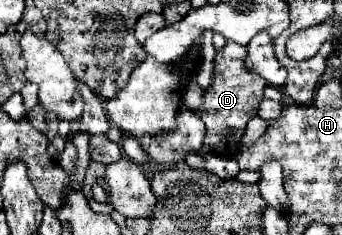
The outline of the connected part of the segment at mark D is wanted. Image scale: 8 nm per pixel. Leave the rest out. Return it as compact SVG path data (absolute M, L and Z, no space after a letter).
M226 42L226 46L224 46L224 50L220 50L218 54L216 54L216 58L214 58L214 78L212 78L212 86L204 92L204 104L196 110L196 114L206 122L206 138L204 138L204 146L208 146L210 150L206 150L206 152L212 152L212 154L216 154L216 156L234 156L234 152L236 152L236 148L240 146L240 136L244 134L244 128L246 128L246 122L252 118L252 116L256 116L256 110L258 110L258 104L262 102L262 98L264 98L264 86L268 84L268 82L264 82L264 78L260 78L260 74L252 74L252 70L244 70L244 54L248 52L248 48L246 46L240 46L240 44L236 44L236 42Z

